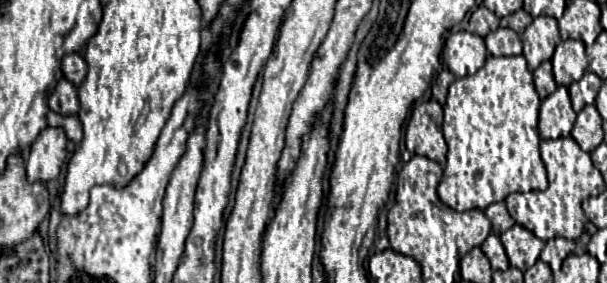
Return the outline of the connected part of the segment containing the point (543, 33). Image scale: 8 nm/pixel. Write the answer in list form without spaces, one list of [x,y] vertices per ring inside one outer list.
[[[536,16],[522,34],[524,58],[528,60],[528,68],[536,70],[538,64],[542,64],[544,60],[550,60],[560,42],[562,40],[558,34],[556,18]]]

